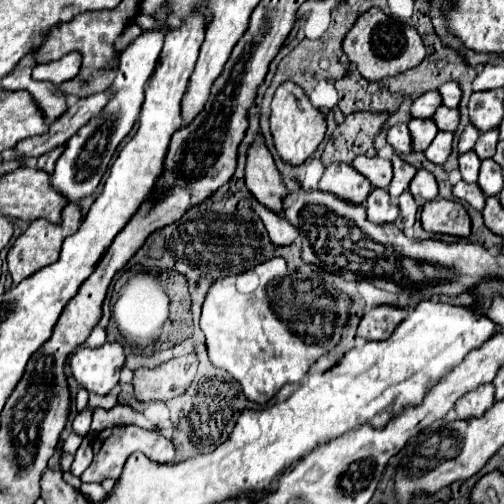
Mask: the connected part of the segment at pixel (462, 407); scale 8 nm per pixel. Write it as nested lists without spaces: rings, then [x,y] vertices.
[[[482,384],[478,390],[472,390],[466,396],[462,396],[456,402],[454,410],[458,418],[472,418],[472,416],[482,416],[492,404],[494,404],[494,386]]]

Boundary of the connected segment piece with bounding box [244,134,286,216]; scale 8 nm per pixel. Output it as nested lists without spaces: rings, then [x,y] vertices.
[[[258,134],[258,140],[248,146],[244,182],[260,204],[282,216],[282,196],[286,196],[286,186],[268,146],[262,140],[262,134]]]

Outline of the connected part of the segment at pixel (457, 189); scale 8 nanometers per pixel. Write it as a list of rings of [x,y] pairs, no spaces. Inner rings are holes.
[[[460,180],[456,186],[454,186],[454,196],[464,200],[466,204],[470,204],[472,208],[476,210],[482,210],[484,208],[484,202],[486,202],[486,196],[482,192],[482,188],[478,184],[470,184],[470,182],[464,182]]]

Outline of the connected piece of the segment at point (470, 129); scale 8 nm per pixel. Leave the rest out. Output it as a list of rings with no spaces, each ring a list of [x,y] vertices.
[[[468,124],[468,126],[464,128],[460,140],[458,140],[458,152],[464,154],[464,152],[472,150],[474,144],[476,144],[476,140],[478,140],[478,136],[480,136],[480,130],[476,130],[472,124]]]

